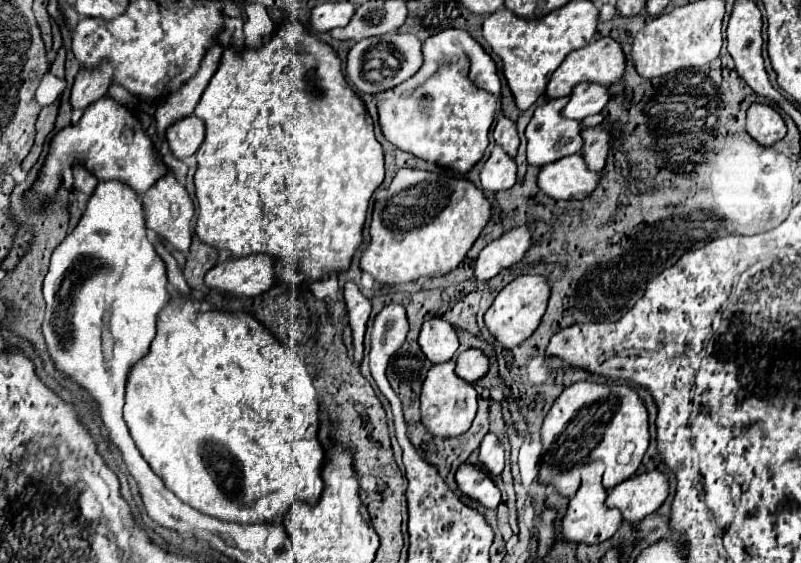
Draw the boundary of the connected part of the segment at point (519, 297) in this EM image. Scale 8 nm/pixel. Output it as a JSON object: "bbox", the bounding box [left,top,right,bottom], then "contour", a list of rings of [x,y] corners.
{"bbox":[485,274,549,350],"contour":[[[531,274],[517,276],[495,296],[493,304],[485,312],[485,324],[491,336],[507,350],[525,342],[537,330],[541,316],[545,314],[547,308],[547,298],[549,298],[549,286],[543,276],[531,276]]]}

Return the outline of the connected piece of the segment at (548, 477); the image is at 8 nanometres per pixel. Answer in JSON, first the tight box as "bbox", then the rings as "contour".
{"bbox":[539,382,649,498],"contour":[[[575,382],[573,386],[565,388],[561,396],[553,402],[551,410],[547,412],[543,424],[541,424],[541,442],[543,442],[543,454],[541,454],[541,468],[539,468],[539,484],[545,488],[553,488],[559,496],[571,498],[579,486],[581,486],[581,466],[591,464],[595,460],[603,460],[605,474],[603,474],[603,486],[607,492],[611,492],[617,484],[623,480],[629,480],[639,464],[641,458],[649,446],[649,416],[643,400],[637,396],[637,392],[627,384],[617,382]]]}

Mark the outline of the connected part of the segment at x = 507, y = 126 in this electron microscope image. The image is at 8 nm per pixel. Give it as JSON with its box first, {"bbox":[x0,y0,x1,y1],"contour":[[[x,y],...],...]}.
{"bbox":[493,118,519,158],"contour":[[[499,118],[497,120],[497,124],[493,128],[493,138],[511,158],[515,158],[517,148],[519,148],[519,136],[517,136],[515,124],[509,118]]]}

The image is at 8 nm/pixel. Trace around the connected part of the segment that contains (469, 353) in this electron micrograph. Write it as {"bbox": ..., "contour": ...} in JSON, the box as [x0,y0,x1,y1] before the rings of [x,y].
{"bbox":[455,348,489,384],"contour":[[[475,348],[461,352],[455,362],[457,362],[455,374],[471,384],[477,382],[489,368],[489,360],[485,358],[485,354],[481,350],[475,350]]]}

